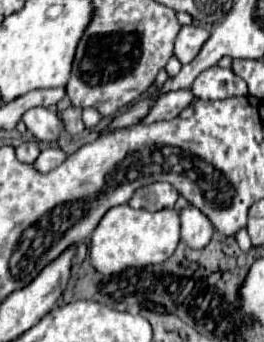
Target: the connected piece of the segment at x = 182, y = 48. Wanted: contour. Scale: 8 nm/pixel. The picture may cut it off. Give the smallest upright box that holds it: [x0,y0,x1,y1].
[175,26,211,64]

